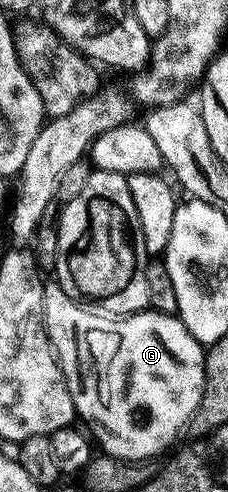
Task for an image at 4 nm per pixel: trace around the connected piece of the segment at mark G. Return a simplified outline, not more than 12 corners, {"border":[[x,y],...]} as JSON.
{"border":[[44,287],[77,418],[107,456],[167,454],[202,399],[179,316]]}

